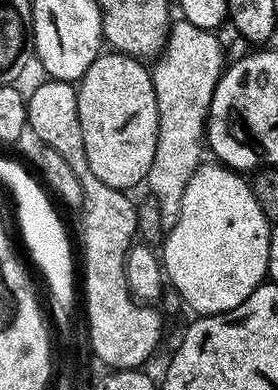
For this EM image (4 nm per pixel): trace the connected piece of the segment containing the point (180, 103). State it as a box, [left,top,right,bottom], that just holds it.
[147,22,223,229]

